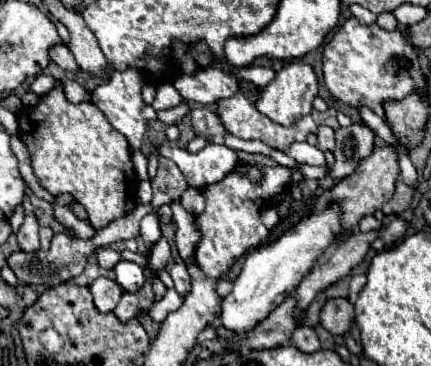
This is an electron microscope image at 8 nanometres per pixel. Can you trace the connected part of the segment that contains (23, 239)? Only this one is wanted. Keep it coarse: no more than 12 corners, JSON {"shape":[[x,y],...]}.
{"shape":[[26,217],[18,235],[22,251],[40,249],[38,221]]}

